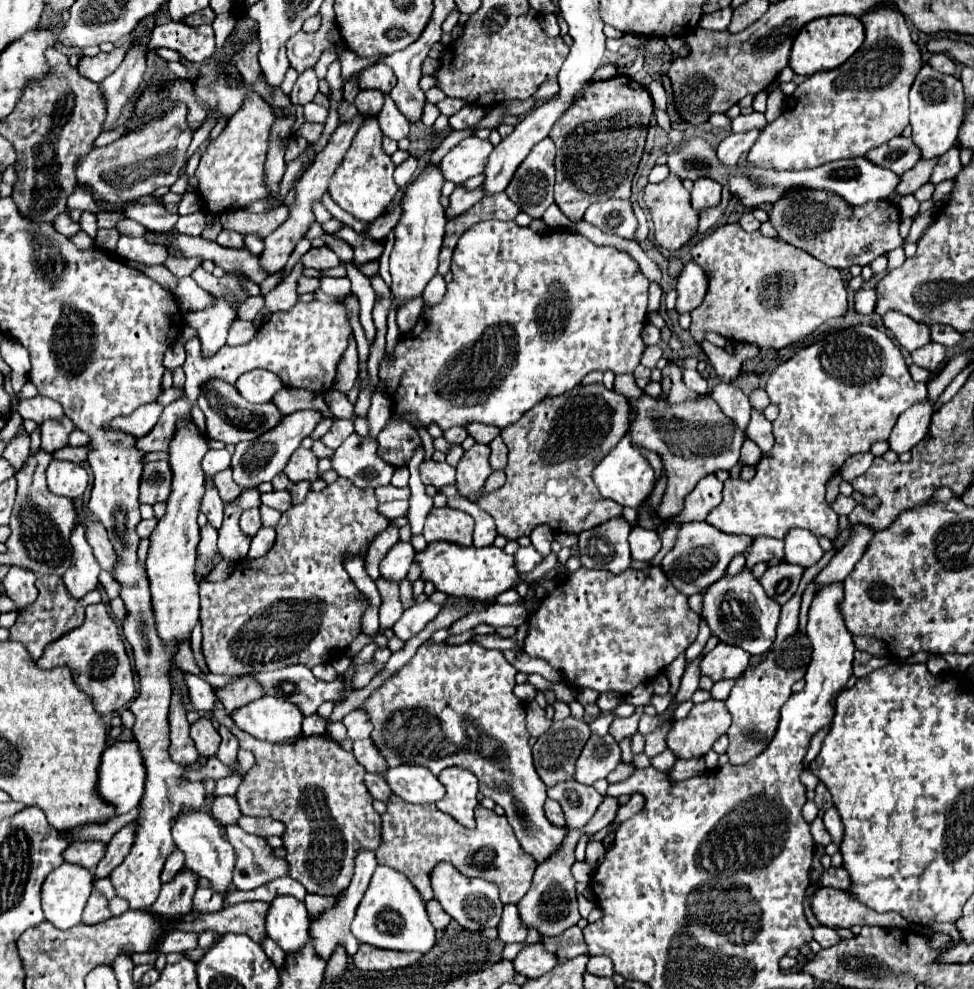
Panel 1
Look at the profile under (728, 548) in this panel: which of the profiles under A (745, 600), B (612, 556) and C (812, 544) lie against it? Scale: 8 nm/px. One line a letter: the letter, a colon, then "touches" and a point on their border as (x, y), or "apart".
A: touches (713, 583)
B: apart
C: apart

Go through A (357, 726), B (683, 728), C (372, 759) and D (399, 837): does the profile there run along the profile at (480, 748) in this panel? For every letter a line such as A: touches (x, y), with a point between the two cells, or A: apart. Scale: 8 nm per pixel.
A: touches (368, 720)
B: apart
C: touches (380, 752)
D: touches (518, 841)

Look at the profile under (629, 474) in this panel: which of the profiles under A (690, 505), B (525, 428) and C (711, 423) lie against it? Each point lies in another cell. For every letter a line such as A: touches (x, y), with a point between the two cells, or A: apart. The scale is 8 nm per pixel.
A: apart
B: touches (595, 482)
C: touches (629, 438)

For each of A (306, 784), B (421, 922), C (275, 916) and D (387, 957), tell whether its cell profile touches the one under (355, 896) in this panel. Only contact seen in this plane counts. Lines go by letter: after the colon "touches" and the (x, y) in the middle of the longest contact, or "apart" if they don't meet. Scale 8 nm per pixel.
A: touches (353, 869)
B: touches (359, 904)
C: touches (308, 926)
D: touches (356, 951)

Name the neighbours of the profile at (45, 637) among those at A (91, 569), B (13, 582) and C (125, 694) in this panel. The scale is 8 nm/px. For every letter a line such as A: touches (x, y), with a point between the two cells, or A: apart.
A: touches (71, 594)
B: touches (37, 595)
C: touches (71, 630)

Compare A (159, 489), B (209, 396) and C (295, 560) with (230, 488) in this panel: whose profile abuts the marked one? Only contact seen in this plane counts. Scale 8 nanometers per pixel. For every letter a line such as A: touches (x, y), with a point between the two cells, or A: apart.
A: apart
B: apart
C: apart

